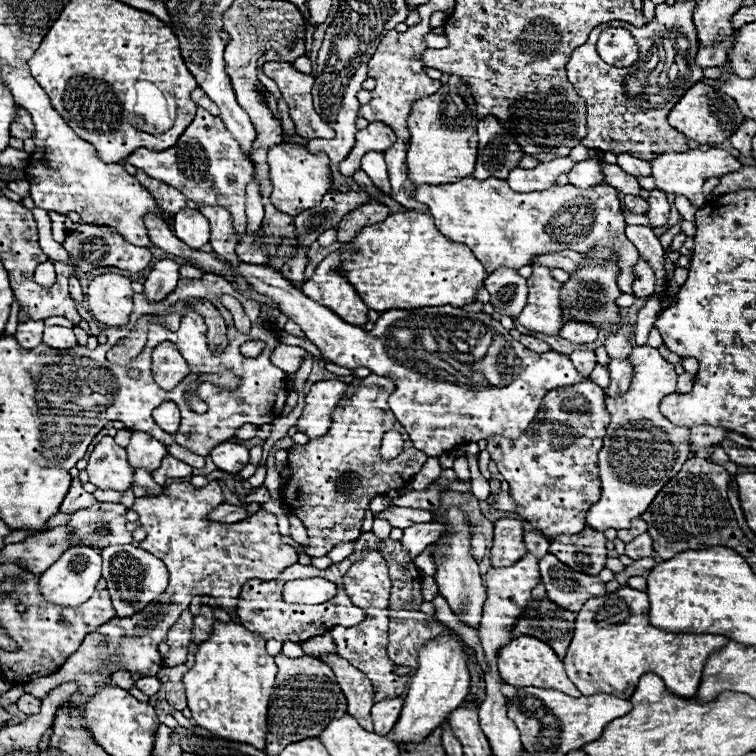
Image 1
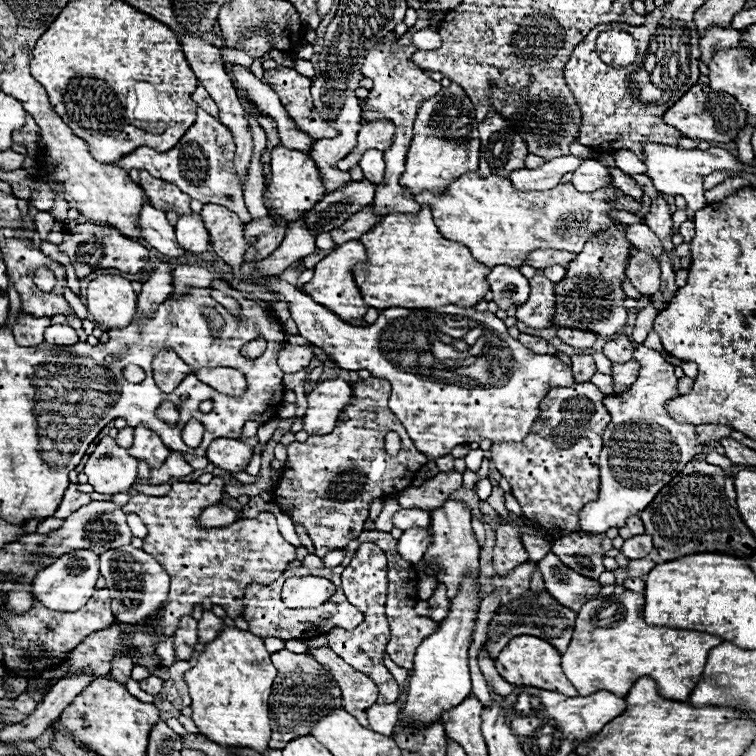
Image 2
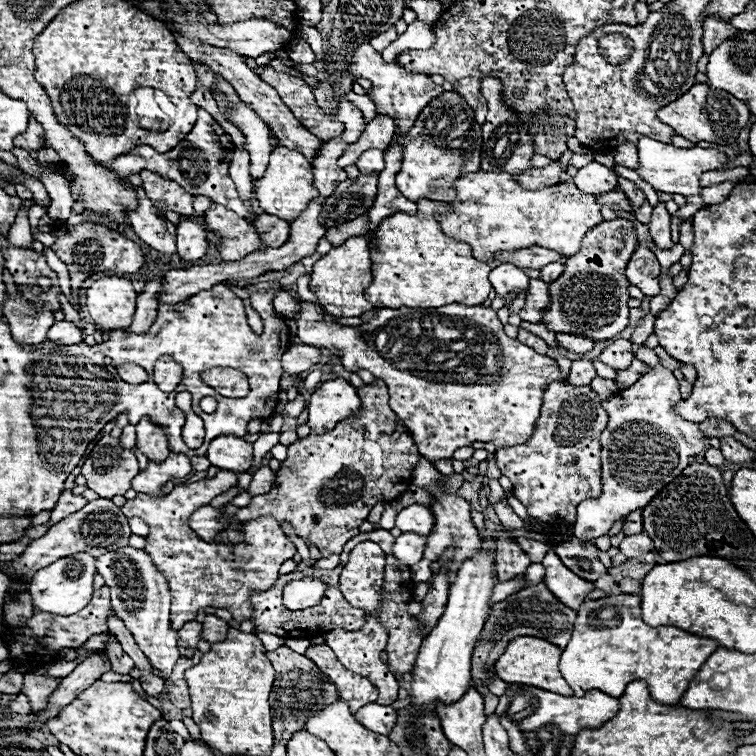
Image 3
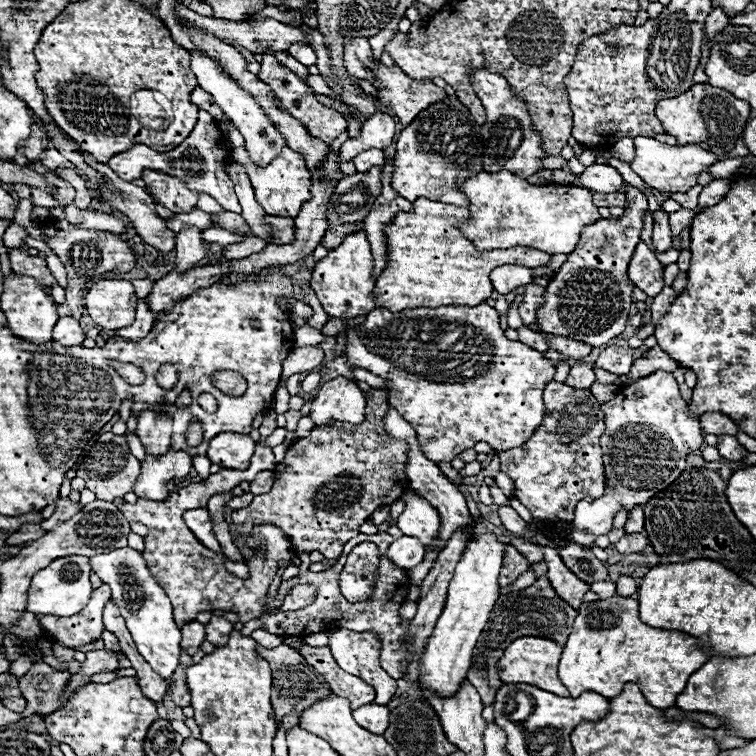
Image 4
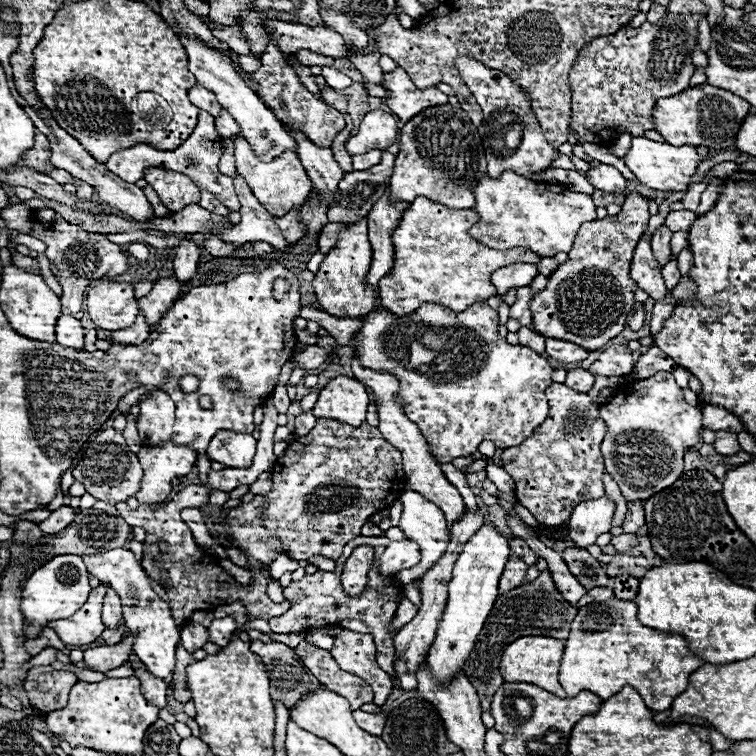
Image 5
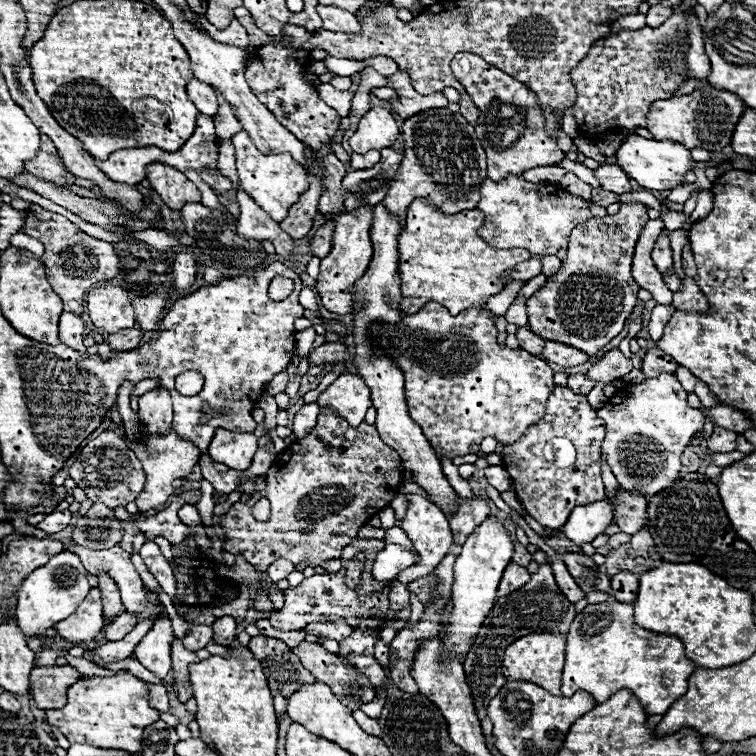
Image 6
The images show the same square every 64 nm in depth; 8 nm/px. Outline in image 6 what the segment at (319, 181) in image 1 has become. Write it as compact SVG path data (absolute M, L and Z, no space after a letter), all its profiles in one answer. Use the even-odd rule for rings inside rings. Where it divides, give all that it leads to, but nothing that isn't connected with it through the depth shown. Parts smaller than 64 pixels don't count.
M242 130L232 136L232 144L236 146L236 168L238 168L238 184L240 188L276 222L282 222L288 216L288 208L298 200L302 192L308 190L308 174L302 166L298 166L290 154L268 154L264 156L250 140L250 136Z

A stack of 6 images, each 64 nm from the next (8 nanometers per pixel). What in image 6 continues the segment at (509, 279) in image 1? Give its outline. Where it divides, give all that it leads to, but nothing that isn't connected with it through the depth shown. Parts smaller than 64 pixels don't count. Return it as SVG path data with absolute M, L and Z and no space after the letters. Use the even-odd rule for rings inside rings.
M532 254L532 258L528 262L522 262L520 266L516 266L516 270L512 270L512 276L508 282L512 280L522 280L528 282L530 278L542 274L542 256L540 254Z

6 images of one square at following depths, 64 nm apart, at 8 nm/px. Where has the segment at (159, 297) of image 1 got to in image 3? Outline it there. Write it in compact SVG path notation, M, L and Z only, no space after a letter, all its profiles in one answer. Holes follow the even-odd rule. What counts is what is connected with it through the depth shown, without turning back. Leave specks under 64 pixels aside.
M162 278L150 280L150 282L146 284L144 292L138 294L138 304L136 304L134 322L132 322L132 326L126 328L124 332L130 332L130 334L146 334L146 332L148 332L148 328L150 328L152 322L156 320L160 282L162 282Z

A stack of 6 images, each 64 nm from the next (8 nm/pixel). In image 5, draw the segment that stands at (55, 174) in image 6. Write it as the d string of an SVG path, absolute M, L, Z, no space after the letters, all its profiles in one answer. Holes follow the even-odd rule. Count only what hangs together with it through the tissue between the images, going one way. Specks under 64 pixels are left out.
M36 132L36 146L32 150L28 150L28 154L24 154L24 166L40 172L40 174L50 174L50 170L54 170L54 166L50 164L50 142L44 134Z

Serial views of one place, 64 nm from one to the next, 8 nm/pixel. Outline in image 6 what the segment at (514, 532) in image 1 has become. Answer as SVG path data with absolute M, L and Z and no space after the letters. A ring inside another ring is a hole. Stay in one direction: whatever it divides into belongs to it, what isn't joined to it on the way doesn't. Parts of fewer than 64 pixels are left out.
M510 564L506 570L504 570L504 576L500 580L500 586L498 586L498 598L502 596L508 596L516 590L520 590L526 582L528 582L530 574L524 566L516 566L516 564Z

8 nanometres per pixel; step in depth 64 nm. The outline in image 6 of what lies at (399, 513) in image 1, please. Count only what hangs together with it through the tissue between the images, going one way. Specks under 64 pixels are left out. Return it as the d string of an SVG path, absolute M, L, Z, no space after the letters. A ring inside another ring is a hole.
M408 494L408 512L406 512L406 518L402 520L400 528L408 534L408 538L412 540L412 544L416 548L416 552L420 554L420 562L412 568L406 568L398 576L400 582L408 584L408 582L412 582L416 578L422 578L424 574L432 572L440 564L440 560L444 558L444 554L448 554L448 550L452 546L452 530L448 526L448 520L446 520L444 512L434 502L422 498L418 494Z

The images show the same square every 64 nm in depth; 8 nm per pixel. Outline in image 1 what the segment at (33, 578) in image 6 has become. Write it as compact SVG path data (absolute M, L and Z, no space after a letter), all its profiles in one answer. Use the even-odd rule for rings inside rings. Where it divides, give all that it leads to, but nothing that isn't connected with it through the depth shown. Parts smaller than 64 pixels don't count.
M72 546L68 548L44 574L38 578L38 588L44 596L46 602L64 606L64 608L74 608L84 604L96 590L96 584L100 580L100 554L94 548L88 546Z

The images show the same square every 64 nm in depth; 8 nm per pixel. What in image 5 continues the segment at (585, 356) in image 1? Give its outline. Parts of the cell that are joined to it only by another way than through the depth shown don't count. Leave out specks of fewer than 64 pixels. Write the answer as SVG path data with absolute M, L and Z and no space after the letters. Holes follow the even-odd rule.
M570 370L564 384L570 386L572 390L588 392L588 390L594 386L594 376L588 374L588 370Z

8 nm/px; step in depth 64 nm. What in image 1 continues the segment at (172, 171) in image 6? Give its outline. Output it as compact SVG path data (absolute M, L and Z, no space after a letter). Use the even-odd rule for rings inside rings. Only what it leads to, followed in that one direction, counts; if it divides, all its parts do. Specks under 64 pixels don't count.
M138 170L136 178L152 194L152 198L156 200L156 206L162 212L166 212L166 214L178 214L180 210L184 210L186 196L182 192L178 192L174 186L168 186L164 182L156 182L148 174L144 174L142 170Z

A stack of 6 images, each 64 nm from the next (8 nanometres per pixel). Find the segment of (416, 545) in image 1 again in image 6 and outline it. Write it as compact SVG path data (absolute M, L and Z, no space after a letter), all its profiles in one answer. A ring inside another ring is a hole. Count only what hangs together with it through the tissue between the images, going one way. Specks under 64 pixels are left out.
M386 544L380 550L372 564L372 576L378 582L392 582L402 570L416 564L416 558L410 550L402 548L400 544Z

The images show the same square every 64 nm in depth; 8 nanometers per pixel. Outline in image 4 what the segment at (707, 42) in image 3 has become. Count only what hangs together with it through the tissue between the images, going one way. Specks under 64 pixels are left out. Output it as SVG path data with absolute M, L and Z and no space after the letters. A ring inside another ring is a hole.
M720 6L712 8L712 12L706 18L706 32L710 38L710 44L714 44L714 36L724 30L728 26L728 16L724 14L724 10L720 10Z

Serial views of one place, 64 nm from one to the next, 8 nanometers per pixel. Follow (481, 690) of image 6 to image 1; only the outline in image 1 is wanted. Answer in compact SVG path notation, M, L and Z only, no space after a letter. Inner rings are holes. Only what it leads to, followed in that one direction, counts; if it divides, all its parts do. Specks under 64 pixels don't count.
M548 598L530 600L528 608L516 618L516 624L512 626L512 638L522 634L536 636L542 642L550 644L562 658L568 650L568 642L572 640L574 620L574 612L556 606Z

